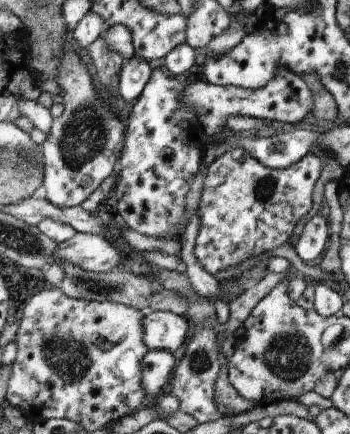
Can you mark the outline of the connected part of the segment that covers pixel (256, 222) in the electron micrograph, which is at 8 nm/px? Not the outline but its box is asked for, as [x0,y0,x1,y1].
[194,148,324,274]

